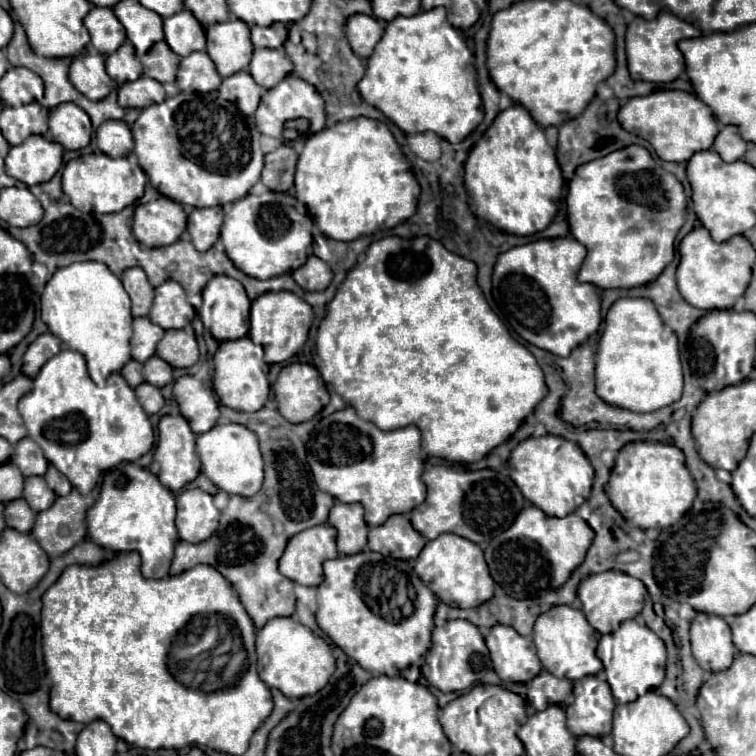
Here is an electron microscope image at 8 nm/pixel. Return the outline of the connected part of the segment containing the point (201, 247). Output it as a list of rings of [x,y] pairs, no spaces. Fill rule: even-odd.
[[[195,208],[189,214],[187,230],[191,234],[191,242],[199,252],[207,252],[219,238],[219,228],[223,224],[223,208]]]

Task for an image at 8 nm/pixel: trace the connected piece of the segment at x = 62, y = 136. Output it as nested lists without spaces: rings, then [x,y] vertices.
[[[63,104],[49,114],[49,138],[65,150],[81,150],[91,142],[91,120],[75,104]]]

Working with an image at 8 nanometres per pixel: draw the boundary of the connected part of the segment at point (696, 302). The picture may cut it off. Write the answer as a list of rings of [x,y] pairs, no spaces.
[[[693,228],[679,242],[679,266],[677,266],[677,286],[679,292],[691,306],[703,310],[727,310],[733,308],[735,300],[741,298],[751,282],[751,268],[755,262],[755,250],[745,236],[735,236],[727,242],[713,242],[707,228]]]

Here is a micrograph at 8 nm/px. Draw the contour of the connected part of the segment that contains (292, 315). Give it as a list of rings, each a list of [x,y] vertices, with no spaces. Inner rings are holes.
[[[289,291],[267,292],[251,304],[249,338],[255,344],[263,346],[267,364],[285,362],[291,356],[295,356],[307,342],[311,322],[313,322],[313,310],[303,298]]]

